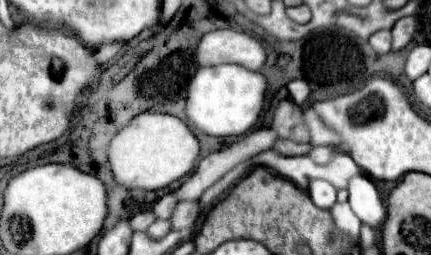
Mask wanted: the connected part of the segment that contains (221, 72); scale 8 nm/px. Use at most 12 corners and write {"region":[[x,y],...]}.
{"region":[[237,64],[199,68],[185,116],[209,136],[241,136],[267,80]]}

